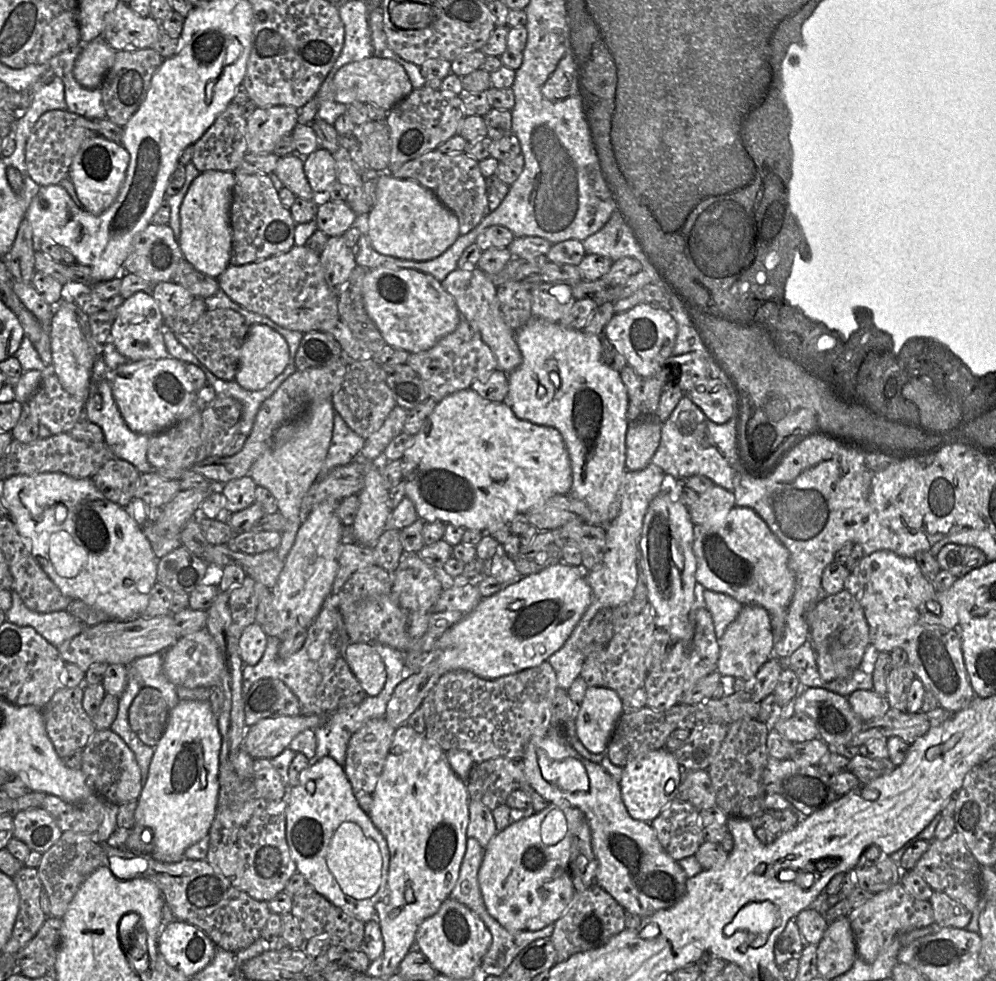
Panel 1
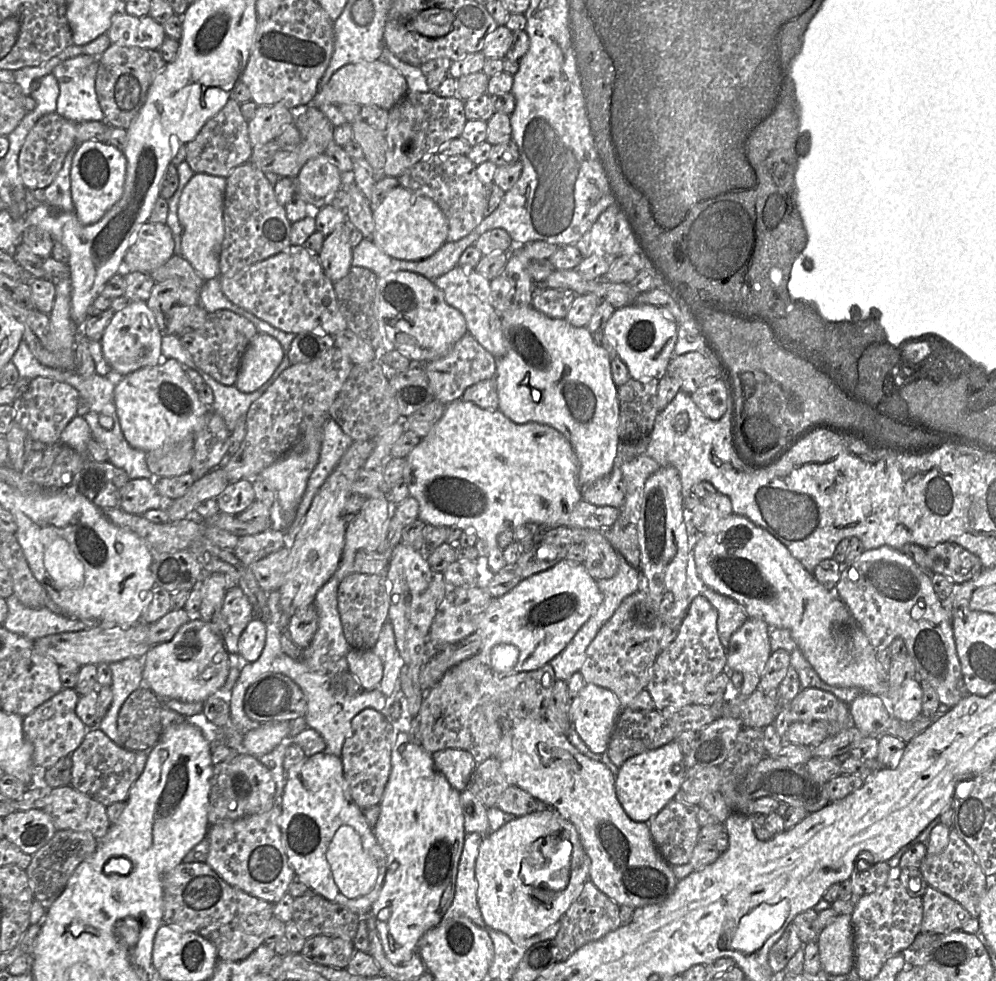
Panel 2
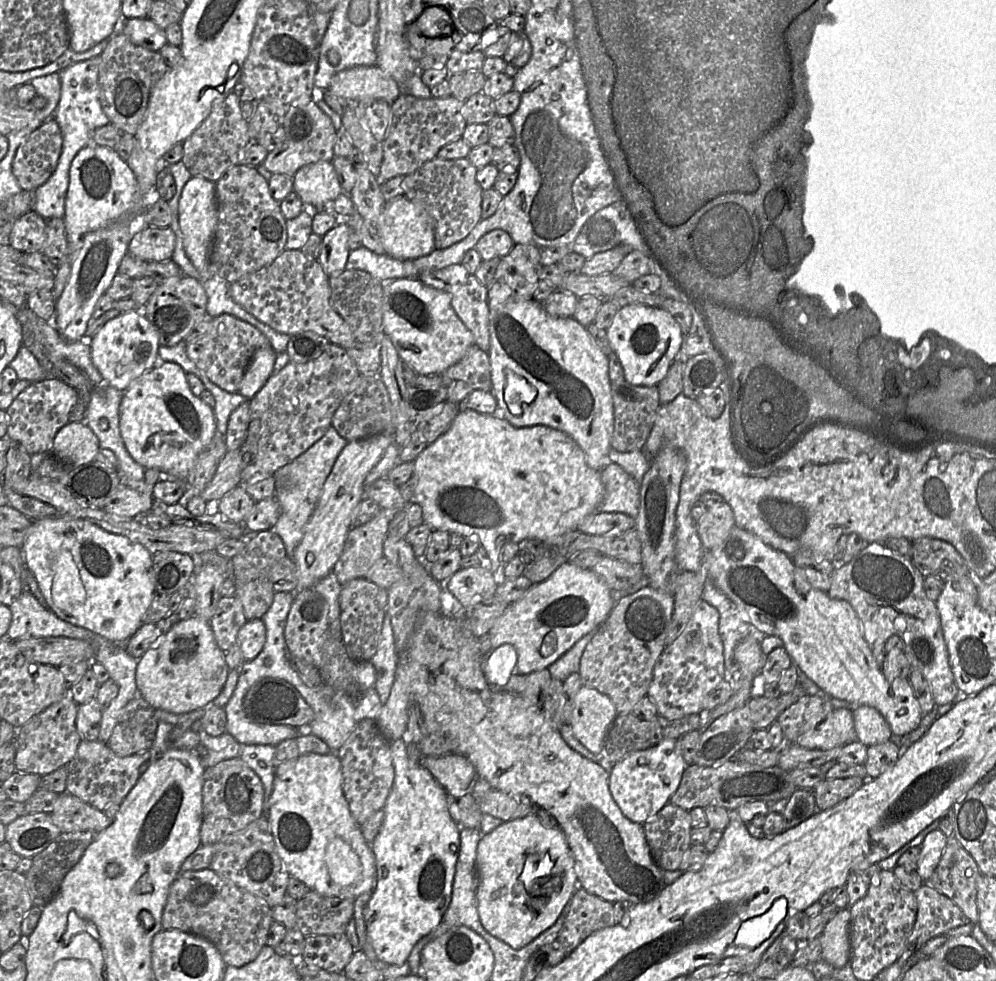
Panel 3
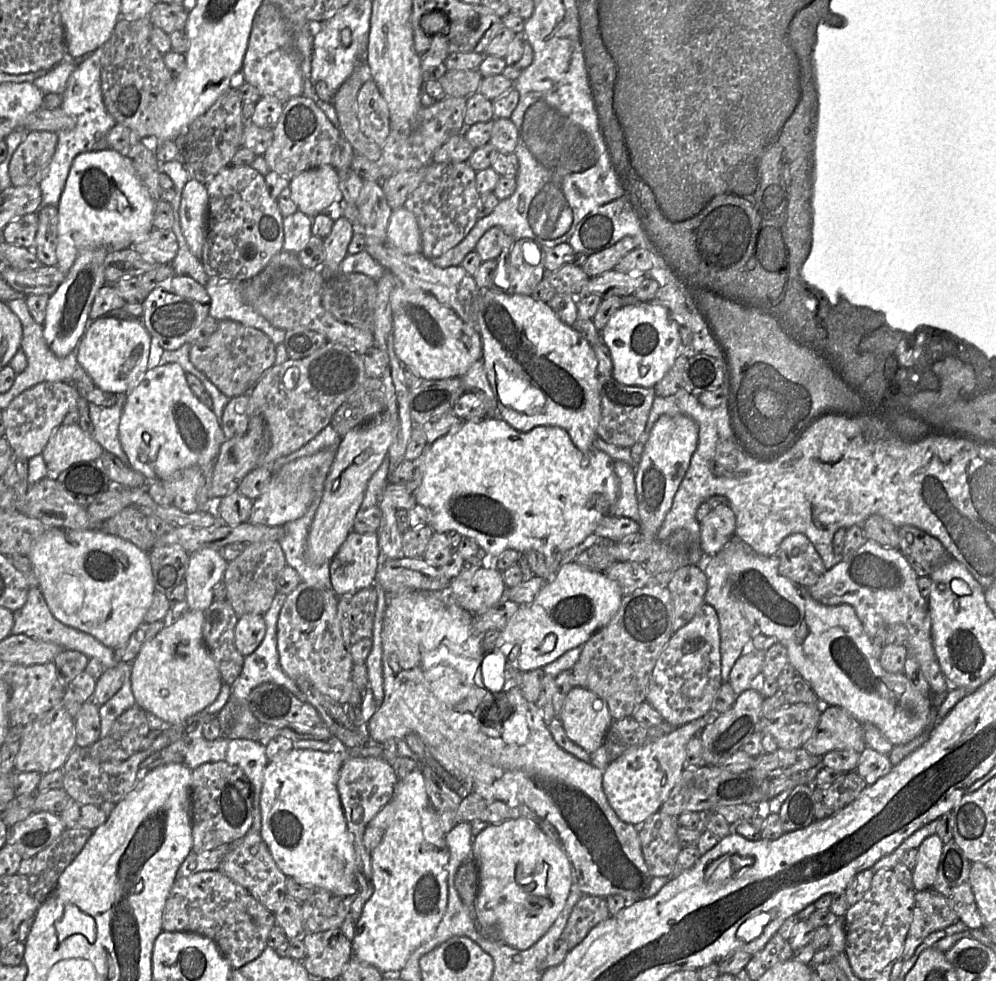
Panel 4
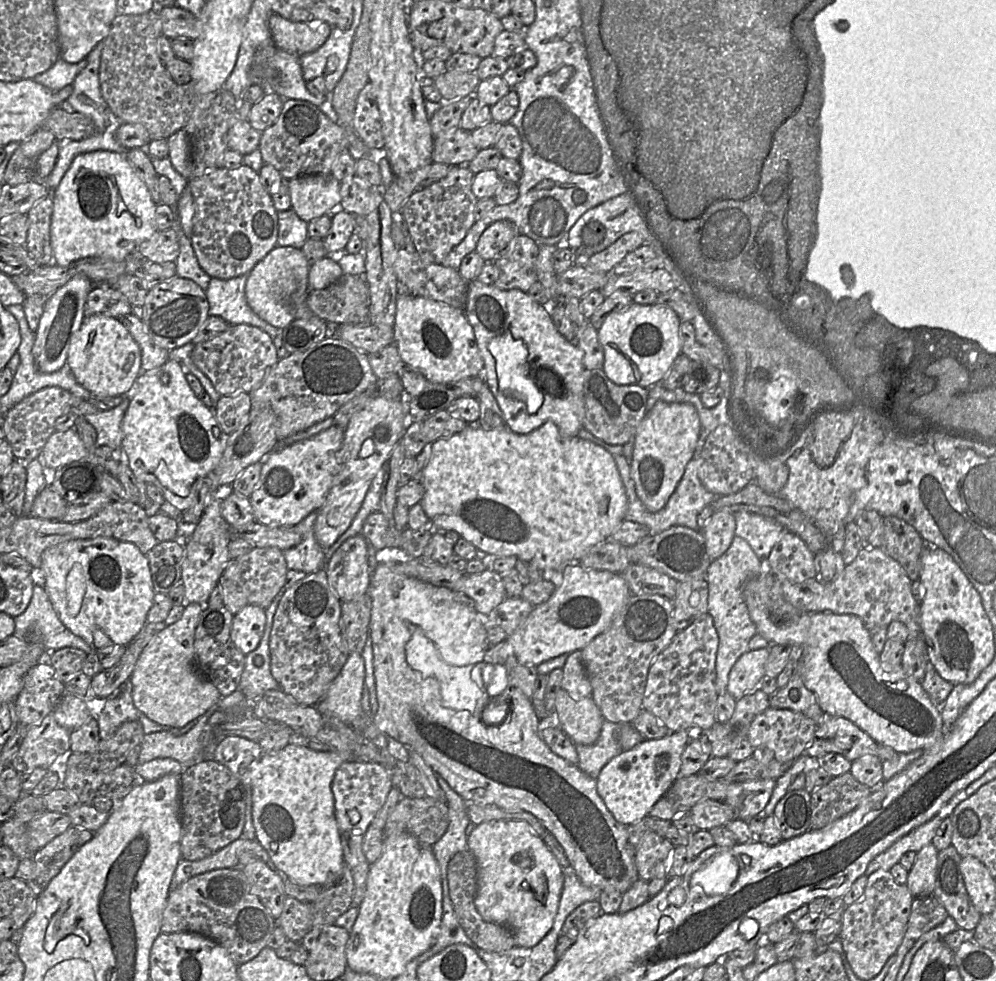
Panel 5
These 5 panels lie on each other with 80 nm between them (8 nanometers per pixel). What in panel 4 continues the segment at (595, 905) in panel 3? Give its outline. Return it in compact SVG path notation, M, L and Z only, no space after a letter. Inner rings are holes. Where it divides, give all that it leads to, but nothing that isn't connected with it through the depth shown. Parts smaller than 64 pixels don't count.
M583 895L573 907L561 938L572 949L578 945L596 925L610 917L604 898Z

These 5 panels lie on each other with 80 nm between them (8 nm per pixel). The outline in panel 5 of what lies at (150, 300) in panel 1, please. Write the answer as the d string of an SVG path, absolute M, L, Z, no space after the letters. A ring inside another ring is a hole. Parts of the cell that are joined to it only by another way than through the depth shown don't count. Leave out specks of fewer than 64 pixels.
M92 315L72 336L67 364L78 383L97 396L130 395L141 373L141 349L119 319Z

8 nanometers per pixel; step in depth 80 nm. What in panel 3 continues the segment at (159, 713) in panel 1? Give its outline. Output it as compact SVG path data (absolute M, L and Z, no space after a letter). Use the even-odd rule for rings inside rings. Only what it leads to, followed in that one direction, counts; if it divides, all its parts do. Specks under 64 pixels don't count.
M138 694L122 709L107 746L119 757L149 750L158 726L155 710Z

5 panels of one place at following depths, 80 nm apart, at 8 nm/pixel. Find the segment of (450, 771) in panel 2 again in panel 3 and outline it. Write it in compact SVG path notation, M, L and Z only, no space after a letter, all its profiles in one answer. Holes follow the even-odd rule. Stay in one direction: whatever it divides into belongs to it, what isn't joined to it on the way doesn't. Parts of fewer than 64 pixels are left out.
M463 755L425 756L418 763L432 774L447 794L455 798L470 793L477 779L475 767Z

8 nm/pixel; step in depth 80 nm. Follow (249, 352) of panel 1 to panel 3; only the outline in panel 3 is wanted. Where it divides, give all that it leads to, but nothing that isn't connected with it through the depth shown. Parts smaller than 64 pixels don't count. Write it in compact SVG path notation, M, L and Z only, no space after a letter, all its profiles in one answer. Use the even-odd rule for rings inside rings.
M271 346L257 350L239 385L241 395L251 399L266 384L273 373L276 356Z

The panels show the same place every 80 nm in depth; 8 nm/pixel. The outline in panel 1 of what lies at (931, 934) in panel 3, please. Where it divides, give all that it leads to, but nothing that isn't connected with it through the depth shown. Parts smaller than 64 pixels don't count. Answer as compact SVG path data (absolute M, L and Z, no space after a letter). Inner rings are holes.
M934 891L929 902L933 908L934 923L940 927L964 929L972 918L972 911L943 892Z

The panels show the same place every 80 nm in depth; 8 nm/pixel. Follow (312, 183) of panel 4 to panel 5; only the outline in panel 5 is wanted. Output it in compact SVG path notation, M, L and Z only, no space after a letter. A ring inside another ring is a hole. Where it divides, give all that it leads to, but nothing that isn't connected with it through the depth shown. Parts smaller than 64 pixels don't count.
M330 174L303 175L289 180L291 208L305 222L326 215L332 208L340 208L340 182Z

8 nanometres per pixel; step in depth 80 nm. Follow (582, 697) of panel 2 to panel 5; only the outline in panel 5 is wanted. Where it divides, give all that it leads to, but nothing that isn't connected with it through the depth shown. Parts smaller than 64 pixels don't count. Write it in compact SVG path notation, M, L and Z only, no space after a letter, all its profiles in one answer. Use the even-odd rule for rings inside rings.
M560 689L555 698L555 722L576 744L592 745L601 733L604 716L592 697L574 699Z

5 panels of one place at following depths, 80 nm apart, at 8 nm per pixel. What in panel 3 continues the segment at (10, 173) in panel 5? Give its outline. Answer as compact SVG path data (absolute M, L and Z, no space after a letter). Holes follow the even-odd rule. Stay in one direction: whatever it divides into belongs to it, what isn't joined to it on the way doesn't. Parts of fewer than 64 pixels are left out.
M54 117L44 121L18 147L12 173L23 190L34 191L54 173L63 146Z

